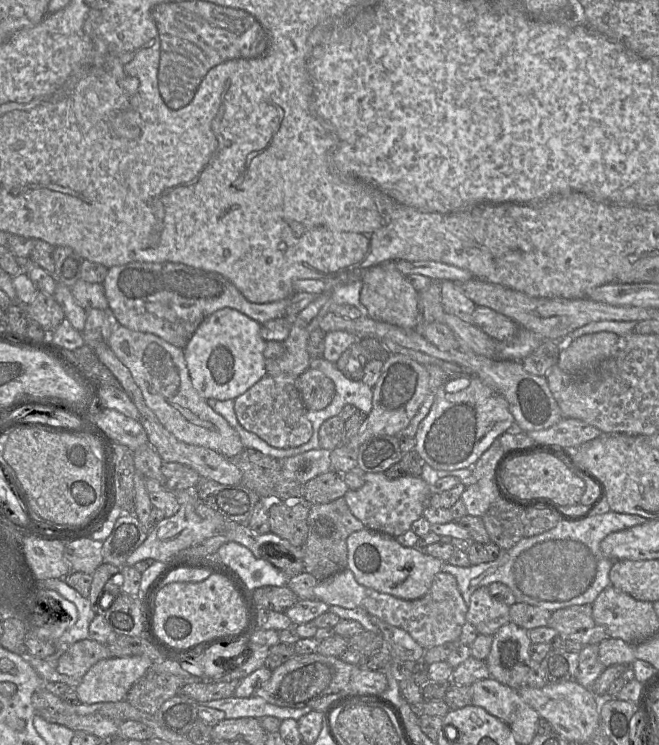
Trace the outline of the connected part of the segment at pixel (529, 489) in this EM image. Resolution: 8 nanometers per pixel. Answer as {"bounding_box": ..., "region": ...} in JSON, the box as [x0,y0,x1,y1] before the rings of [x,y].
{"bounding_box":[502,453,586,507],"region":[[[545,453],[509,460],[502,471],[502,482],[508,493],[516,498],[545,498],[564,507],[578,505],[586,489],[582,478],[574,475],[558,458]]]}

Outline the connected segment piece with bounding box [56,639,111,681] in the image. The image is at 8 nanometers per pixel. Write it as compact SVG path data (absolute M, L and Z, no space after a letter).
M90 639L72 644L60 657L56 670L71 679L80 679L98 661L111 657L106 645Z

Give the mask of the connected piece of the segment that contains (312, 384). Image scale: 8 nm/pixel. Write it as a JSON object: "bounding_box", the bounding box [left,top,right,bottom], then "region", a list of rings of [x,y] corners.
{"bounding_box":[297,368,336,411],"region":[[[308,368],[297,377],[297,388],[307,410],[320,411],[328,407],[336,394],[331,378],[316,368]]]}

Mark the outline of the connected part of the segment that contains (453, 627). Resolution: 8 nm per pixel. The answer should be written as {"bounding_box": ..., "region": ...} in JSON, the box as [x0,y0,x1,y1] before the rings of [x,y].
{"bounding_box":[361,572,468,649],"region":[[[446,572],[436,574],[429,591],[416,600],[403,600],[367,588],[361,607],[370,616],[405,630],[425,649],[459,640],[468,611],[456,578]]]}

